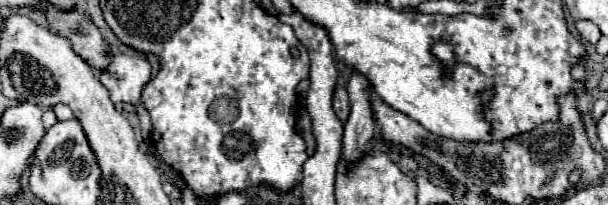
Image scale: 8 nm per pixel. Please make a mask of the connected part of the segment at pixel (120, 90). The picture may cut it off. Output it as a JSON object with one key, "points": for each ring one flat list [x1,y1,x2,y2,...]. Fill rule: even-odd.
{"points":[[115,54,109,72,99,74,99,80,111,92,115,104,133,104,141,120,141,134,147,140,151,134,151,118,141,102,141,90,151,80,151,64,145,54]]}

